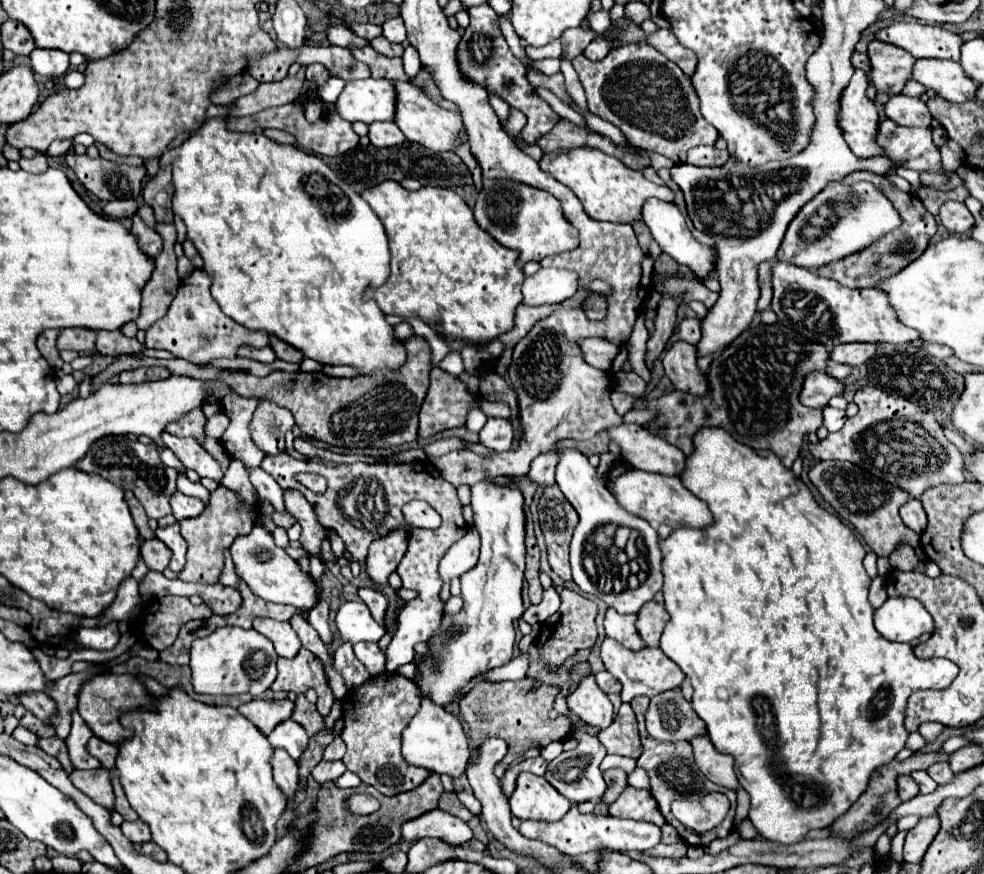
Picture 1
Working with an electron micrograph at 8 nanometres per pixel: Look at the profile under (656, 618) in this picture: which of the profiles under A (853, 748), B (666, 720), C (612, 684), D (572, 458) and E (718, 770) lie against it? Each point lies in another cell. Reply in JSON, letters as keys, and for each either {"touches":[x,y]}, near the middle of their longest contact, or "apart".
{"A":{"touches":[666,623]},"B":"apart","C":"apart","D":{"touches":[644,603]},"E":"apart"}

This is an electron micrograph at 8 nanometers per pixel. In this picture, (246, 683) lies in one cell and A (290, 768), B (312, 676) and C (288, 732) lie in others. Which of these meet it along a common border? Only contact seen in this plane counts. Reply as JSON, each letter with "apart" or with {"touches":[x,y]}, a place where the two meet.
{"A":"apart","B":{"touches":[277,672]},"C":"apart"}

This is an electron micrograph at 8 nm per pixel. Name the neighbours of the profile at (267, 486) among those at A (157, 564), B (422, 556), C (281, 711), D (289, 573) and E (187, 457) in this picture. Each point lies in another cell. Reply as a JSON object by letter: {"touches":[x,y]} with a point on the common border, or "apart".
{"A":"apart","B":{"touches":[272,477]},"C":"apart","D":"apart","E":"apart"}

